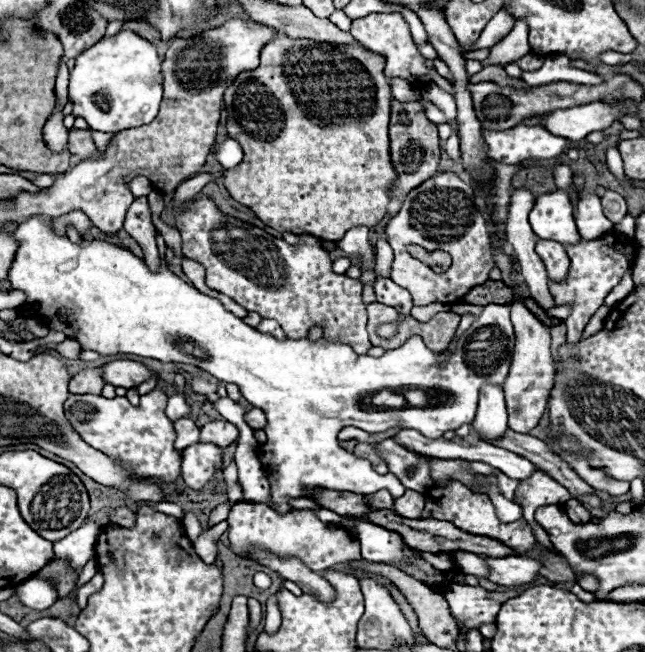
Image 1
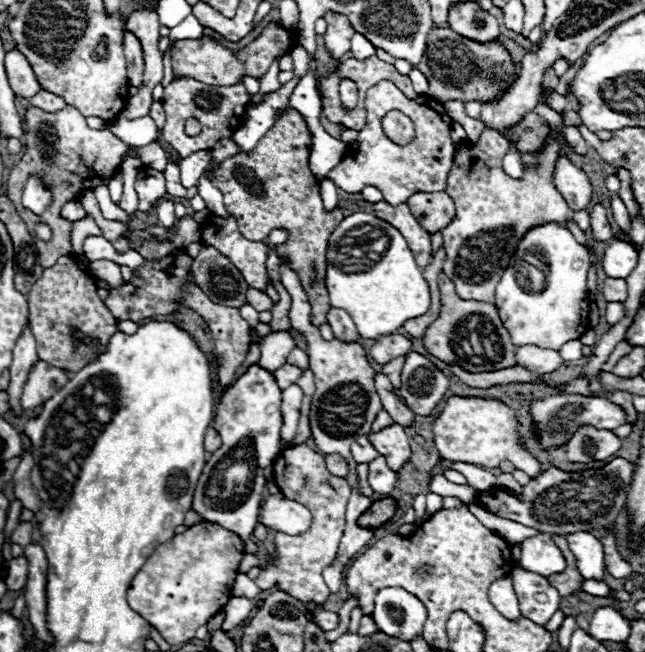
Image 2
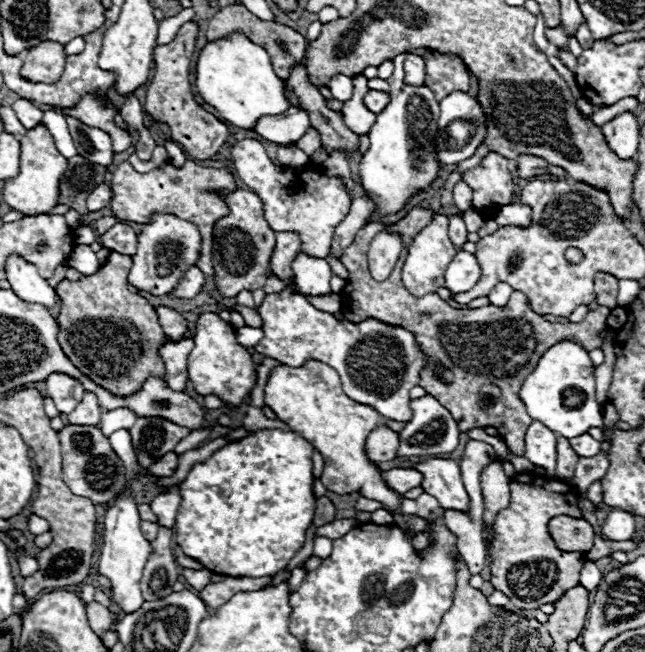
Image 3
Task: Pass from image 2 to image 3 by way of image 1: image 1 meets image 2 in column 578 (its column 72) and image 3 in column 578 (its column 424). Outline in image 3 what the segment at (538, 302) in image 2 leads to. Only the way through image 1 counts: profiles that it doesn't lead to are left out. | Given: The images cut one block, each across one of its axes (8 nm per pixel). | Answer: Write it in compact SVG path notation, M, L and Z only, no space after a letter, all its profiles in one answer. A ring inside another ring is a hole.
M560 342L560 344L552 346L550 350L546 350L544 356L538 360L536 368L532 370L532 374L524 380L518 396L524 402L528 416L532 420L546 424L558 436L574 438L587 433L592 426L604 430L604 416L600 414L600 408L596 404L596 396L594 396L592 362L588 358L588 352L574 342ZM566 390L582 392L584 402L576 408L566 408L564 406L564 396L566 396L564 392ZM560 392L562 392L562 398L560 398Z

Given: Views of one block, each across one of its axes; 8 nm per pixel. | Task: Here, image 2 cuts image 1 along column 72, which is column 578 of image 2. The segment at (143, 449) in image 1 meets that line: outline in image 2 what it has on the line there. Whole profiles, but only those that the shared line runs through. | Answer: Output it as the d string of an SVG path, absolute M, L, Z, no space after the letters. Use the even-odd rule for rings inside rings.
M556 394L556 396L546 396L546 398L538 398L530 402L528 408L532 422L534 422L534 430L538 432L540 438L540 446L542 448L552 448L552 446L564 446L572 432L578 430L578 426L590 424L598 430L614 430L618 426L622 426L626 422L622 408L618 408L616 404L612 404L606 398L590 398L590 396L568 396L568 394Z

